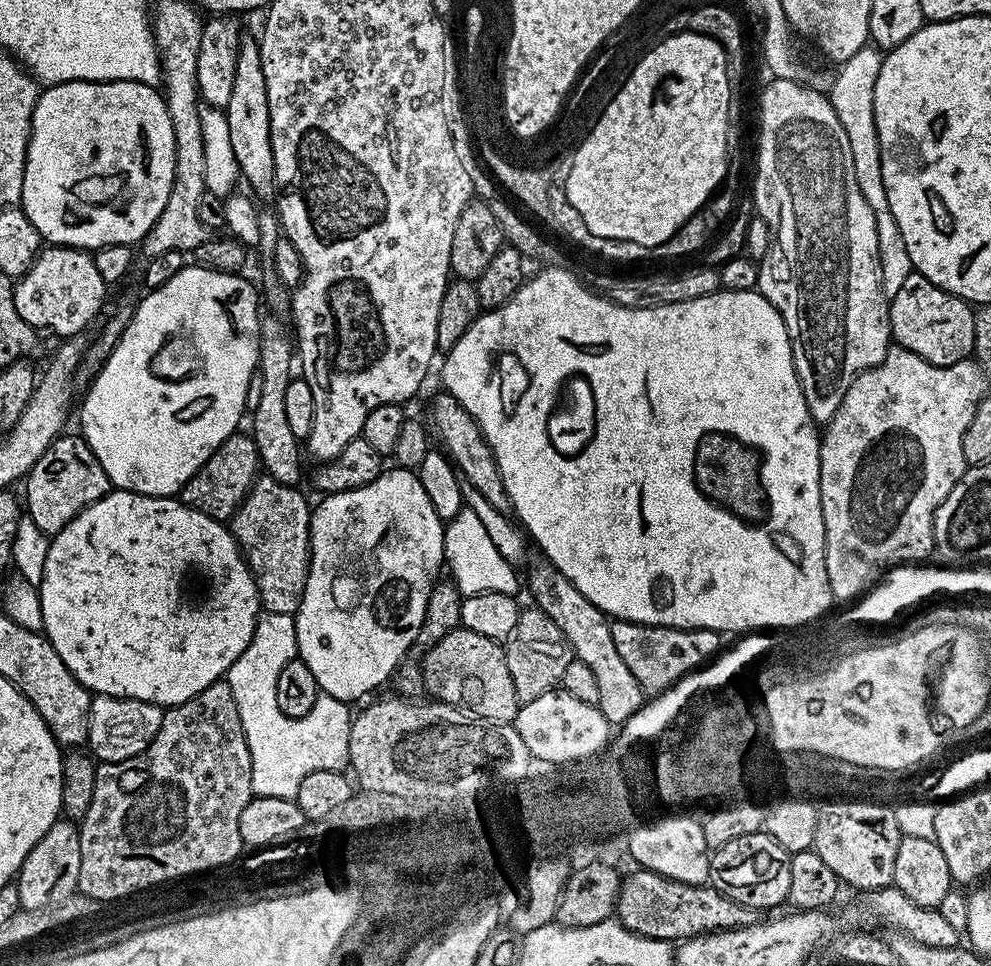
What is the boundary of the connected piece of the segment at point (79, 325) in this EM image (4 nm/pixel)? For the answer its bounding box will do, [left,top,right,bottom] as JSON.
[14,246,106,338]

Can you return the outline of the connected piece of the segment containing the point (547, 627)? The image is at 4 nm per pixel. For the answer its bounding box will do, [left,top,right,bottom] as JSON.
[504,606,574,704]

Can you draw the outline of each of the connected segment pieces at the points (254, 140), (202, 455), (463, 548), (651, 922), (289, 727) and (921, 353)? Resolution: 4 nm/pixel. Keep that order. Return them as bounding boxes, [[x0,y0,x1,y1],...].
[[226,39,276,201],[79,266,262,497],[444,507,522,597],[614,870,729,942],[224,611,352,799],[889,271,975,365]]

